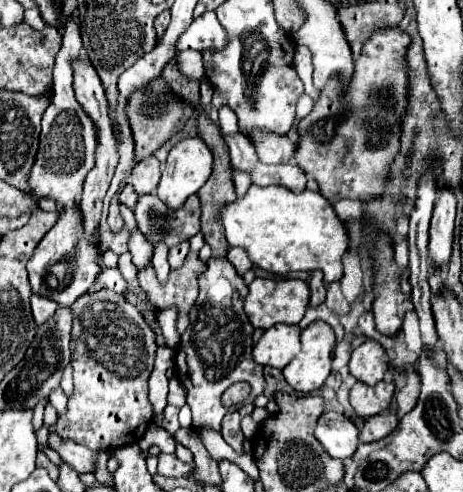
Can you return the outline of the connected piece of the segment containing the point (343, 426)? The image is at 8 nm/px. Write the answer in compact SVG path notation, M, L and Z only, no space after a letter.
M335 411L323 413L315 427L315 437L323 443L325 451L341 461L347 461L359 445L359 429L351 419Z

